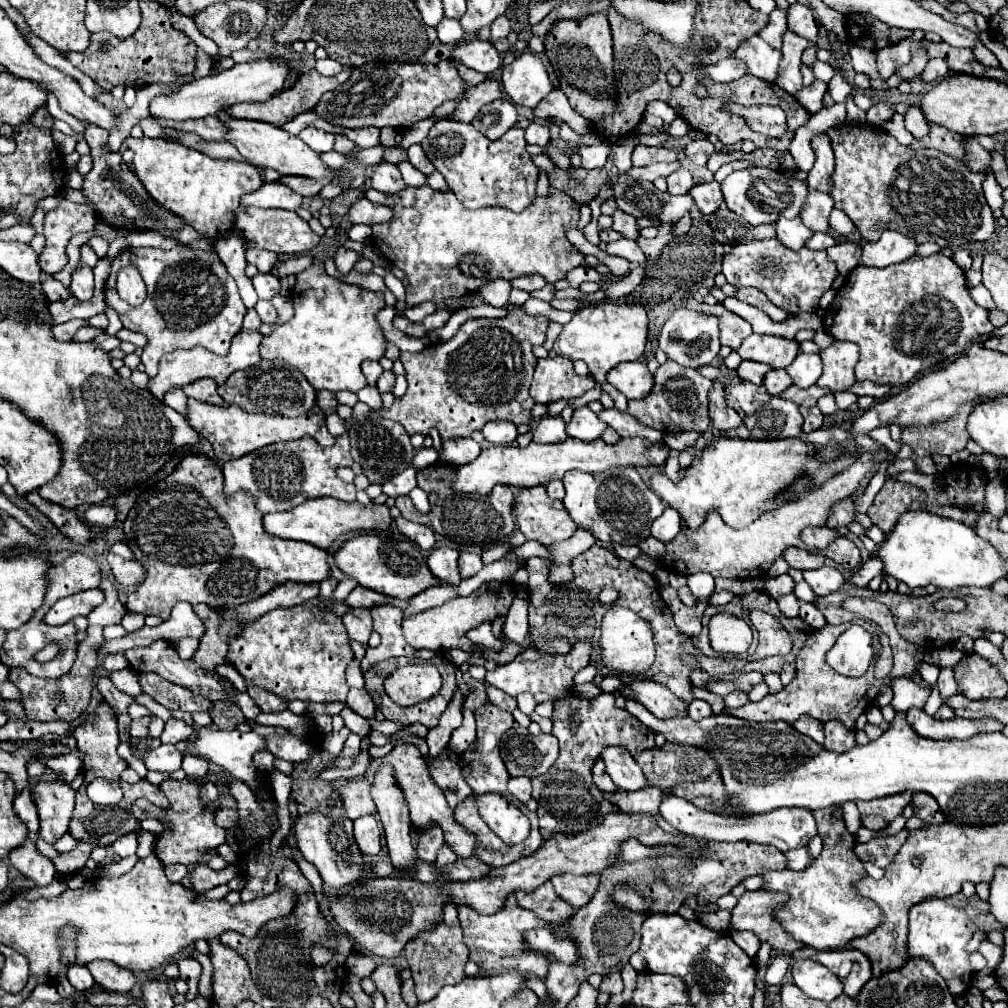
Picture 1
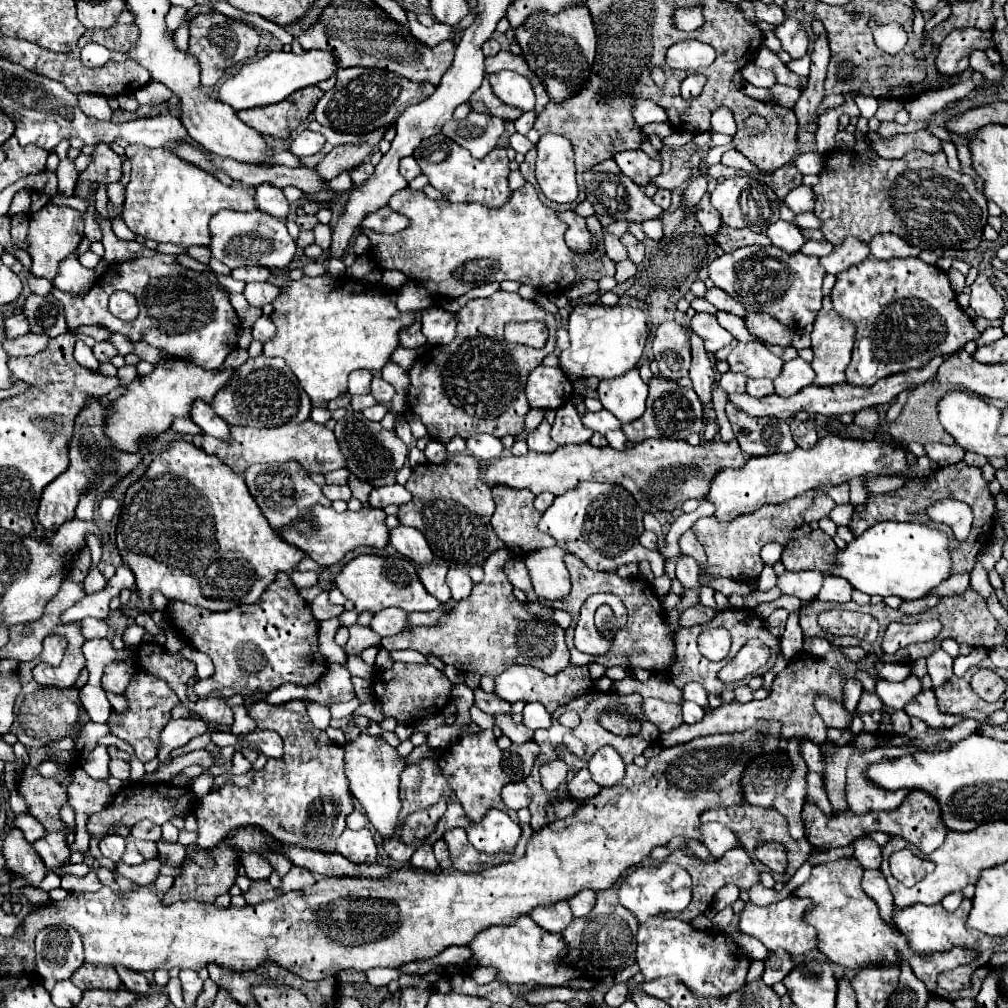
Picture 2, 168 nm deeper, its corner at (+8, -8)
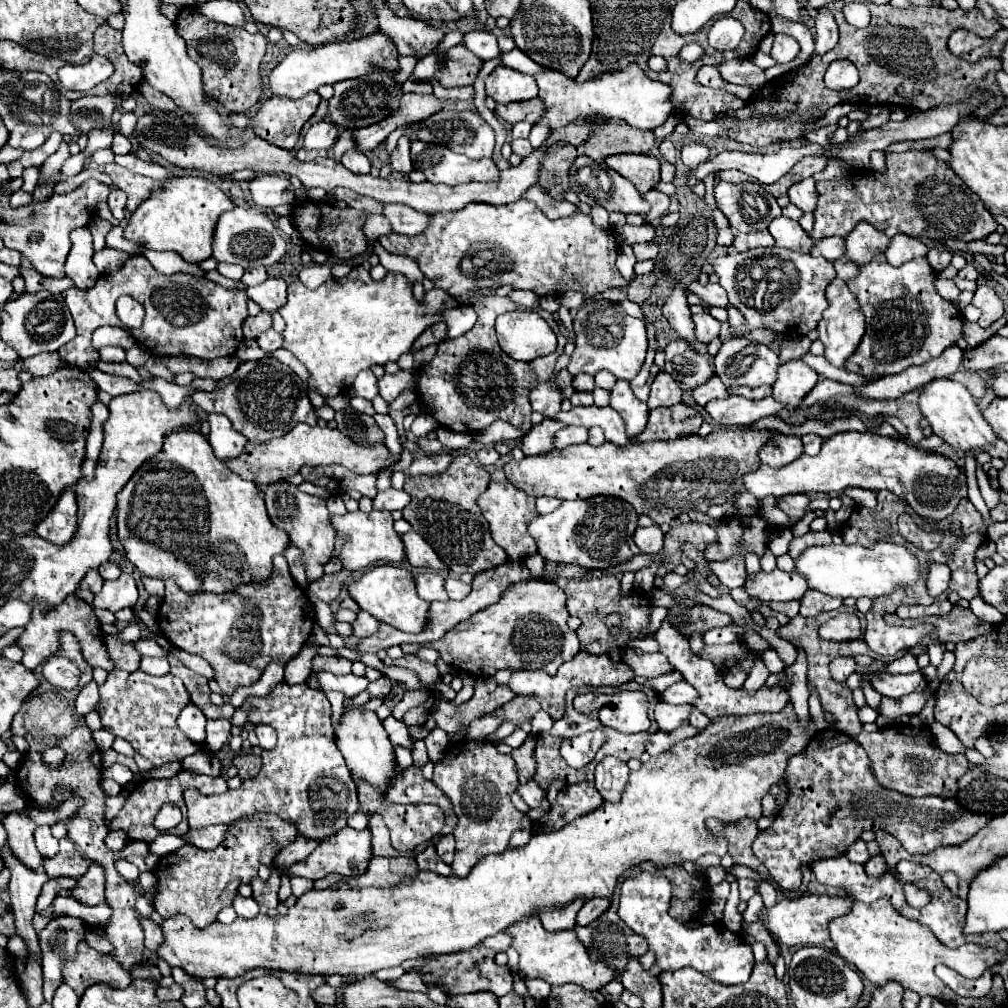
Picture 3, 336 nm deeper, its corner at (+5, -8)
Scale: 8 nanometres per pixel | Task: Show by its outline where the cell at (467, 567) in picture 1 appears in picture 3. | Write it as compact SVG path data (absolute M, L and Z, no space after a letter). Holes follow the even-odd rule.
M456 577L446 579L446 591L448 591L450 599L464 599L470 593L470 589L472 587L468 583L464 583L464 581L456 579Z

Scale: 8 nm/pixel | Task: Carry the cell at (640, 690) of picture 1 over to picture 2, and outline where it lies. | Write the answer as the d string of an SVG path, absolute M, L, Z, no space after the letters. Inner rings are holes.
M645 699L643 711L647 719L657 725L659 731L671 731L677 729L683 723L681 717L681 703L665 703L659 699Z

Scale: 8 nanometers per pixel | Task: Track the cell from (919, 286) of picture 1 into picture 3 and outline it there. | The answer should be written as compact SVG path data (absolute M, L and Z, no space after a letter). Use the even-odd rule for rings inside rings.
M878 253L870 263L860 265L858 275L848 279L846 285L866 317L866 333L844 369L868 381L880 379L890 373L900 373L910 365L922 365L962 339L964 315L952 301L938 295L934 283L936 271L926 257L892 267L884 261L882 253Z

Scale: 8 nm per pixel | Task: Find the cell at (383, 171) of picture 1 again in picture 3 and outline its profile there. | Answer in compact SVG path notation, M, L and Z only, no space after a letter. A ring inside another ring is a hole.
M346 151L342 157L342 165L352 173L370 173L370 161L360 151Z

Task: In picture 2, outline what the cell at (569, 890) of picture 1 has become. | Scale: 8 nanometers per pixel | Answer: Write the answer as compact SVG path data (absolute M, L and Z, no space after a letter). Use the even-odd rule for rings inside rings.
M583 891L583 893L577 893L575 897L569 899L569 905L571 905L575 917L587 915L587 913L593 909L593 905L595 905L595 891Z

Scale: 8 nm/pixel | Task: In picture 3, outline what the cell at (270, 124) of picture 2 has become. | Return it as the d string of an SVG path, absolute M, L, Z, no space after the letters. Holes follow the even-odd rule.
M316 91L298 101L290 101L286 97L270 97L260 105L254 117L254 131L268 143L294 149L302 125L316 113L318 103L320 95Z

